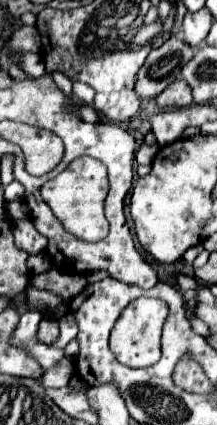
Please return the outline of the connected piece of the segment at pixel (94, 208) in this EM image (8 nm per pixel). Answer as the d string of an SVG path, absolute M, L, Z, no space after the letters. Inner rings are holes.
M76 158L64 172L42 186L42 198L60 220L60 224L84 242L100 242L108 236L108 220L104 216L104 196L108 194L108 178L104 164L92 158Z

